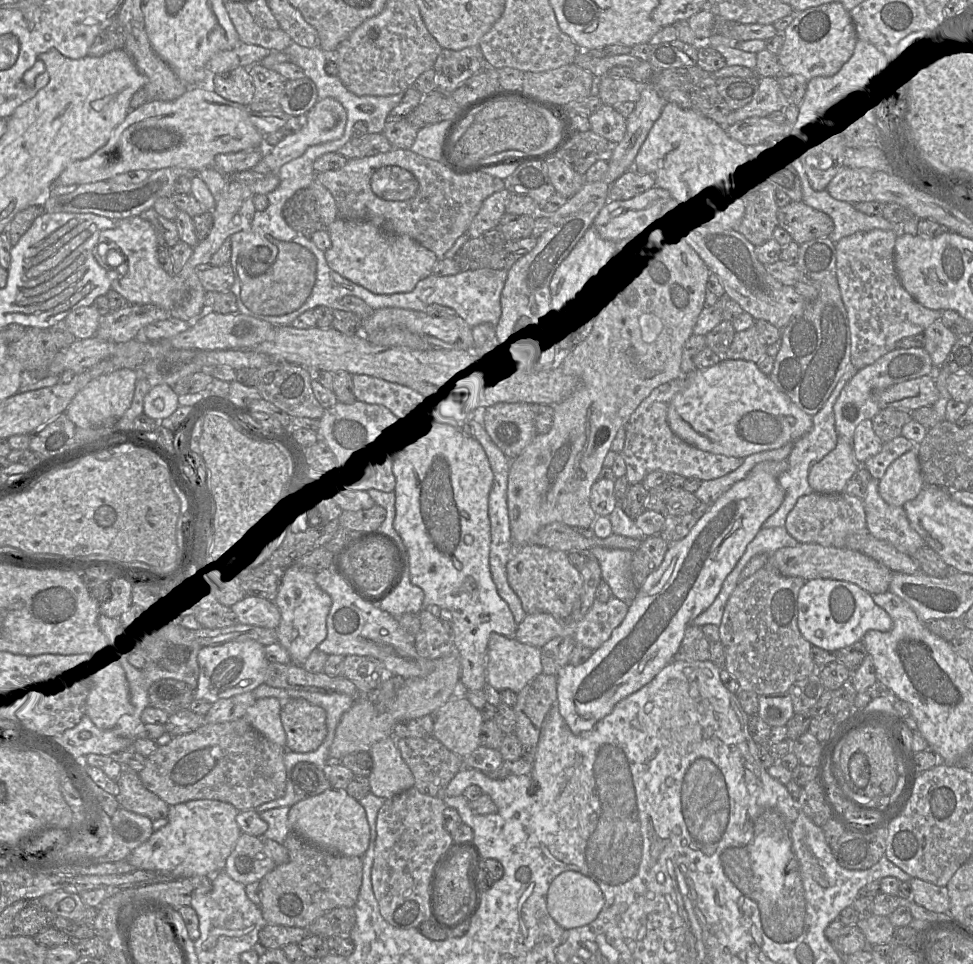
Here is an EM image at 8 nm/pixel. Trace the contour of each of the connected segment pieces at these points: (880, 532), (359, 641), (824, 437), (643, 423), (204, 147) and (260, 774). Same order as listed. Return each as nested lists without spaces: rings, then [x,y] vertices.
[[[872,478],[862,499],[866,529],[875,538],[892,544],[899,551],[912,555],[925,546],[925,541],[911,527],[903,507],[887,504],[880,496],[879,480]]]
[[[333,567],[316,573],[315,581],[332,599],[326,620],[327,636],[317,647],[320,651],[328,655],[371,656],[383,664],[388,675],[397,675],[404,679],[425,677],[434,670],[435,661],[418,654],[414,644],[415,636],[408,634],[398,620],[379,605],[362,600]]]
[[[849,364],[846,372],[838,381],[825,405],[816,415],[812,416],[812,429],[794,441],[792,451],[787,458],[788,469],[781,473],[777,478],[779,485],[785,492],[784,500],[777,511],[769,516],[763,523],[763,528],[785,527],[787,515],[793,509],[797,500],[801,496],[813,493],[813,490],[808,483],[809,470],[815,463],[819,462],[828,453],[830,453],[837,445],[838,434],[835,429],[834,405],[843,387],[857,372],[858,369],[856,369],[852,364]]]
[[[687,376],[656,387],[632,413],[626,424],[626,437],[621,452],[626,464],[626,478],[630,485],[640,483],[652,471],[661,470],[680,474],[701,481],[722,477],[740,467],[743,458],[706,452],[688,444],[679,438],[670,428],[667,414],[673,397],[687,385]]]
[[[210,83],[190,87],[173,101],[147,101],[135,110],[130,110],[125,120],[117,126],[109,141],[89,158],[69,164],[54,181],[54,185],[82,185],[109,180],[116,175],[134,171],[155,171],[169,167],[182,167],[194,171],[212,167],[215,156],[235,153],[259,147],[264,135],[252,124],[251,111],[247,106],[228,101],[215,93]]]
[[[240,718],[231,722],[205,724],[191,733],[174,737],[147,758],[144,769],[138,774],[143,785],[169,806],[210,799],[229,803],[238,811],[255,810],[284,796],[287,786],[285,751],[286,748],[271,742],[244,718]]]

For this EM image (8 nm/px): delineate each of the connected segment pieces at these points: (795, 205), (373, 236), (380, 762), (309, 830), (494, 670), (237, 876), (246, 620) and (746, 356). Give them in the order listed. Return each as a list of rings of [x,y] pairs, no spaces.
[[[792,202],[779,208],[777,218],[778,226],[786,230],[792,241],[799,245],[828,237],[834,230],[834,222],[829,215],[803,202]]]
[[[337,218],[325,229],[331,239],[331,247],[324,252],[329,267],[375,294],[412,291],[420,280],[432,274],[438,261],[435,253],[409,236],[386,232],[367,221]]]
[[[394,737],[374,743],[368,752],[373,760],[368,776],[372,794],[389,799],[414,787],[414,776],[403,760]]]
[[[330,788],[290,807],[288,824],[294,832],[315,846],[345,856],[363,857],[369,847],[370,828],[364,808],[345,789]]]
[[[491,634],[487,650],[487,684],[498,691],[509,689],[517,694],[541,673],[542,662],[540,648],[521,643],[514,637]]]
[[[241,833],[225,864],[226,873],[244,886],[260,881],[277,865],[267,856],[262,838]]]
[[[245,597],[232,607],[240,624],[277,629],[281,614],[274,603],[261,597]]]
[[[754,324],[747,330],[736,332],[733,341],[725,354],[725,359],[759,362],[767,355],[767,345],[760,339]]]

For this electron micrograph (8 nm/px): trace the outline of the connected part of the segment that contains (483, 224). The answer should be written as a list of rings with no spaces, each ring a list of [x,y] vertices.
[[[503,188],[483,201],[468,228],[467,233],[470,238],[482,236],[484,232],[498,225],[499,220],[506,213],[505,206],[509,194],[510,192]]]

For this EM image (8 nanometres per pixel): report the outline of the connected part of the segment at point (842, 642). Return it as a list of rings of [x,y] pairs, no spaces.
[[[833,579],[808,580],[798,595],[798,628],[802,636],[815,647],[838,651],[862,640],[869,630],[890,631],[892,619],[877,606],[872,595],[857,585]]]

